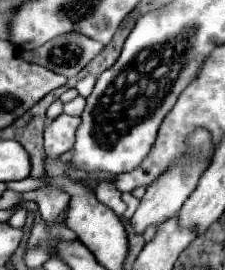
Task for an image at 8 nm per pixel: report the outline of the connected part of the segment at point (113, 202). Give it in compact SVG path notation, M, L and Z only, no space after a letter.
M100 181L100 185L96 185L98 189L94 189L98 201L102 201L104 205L108 205L118 217L122 217L122 213L126 211L126 203L122 201L122 193L110 183L110 181Z

